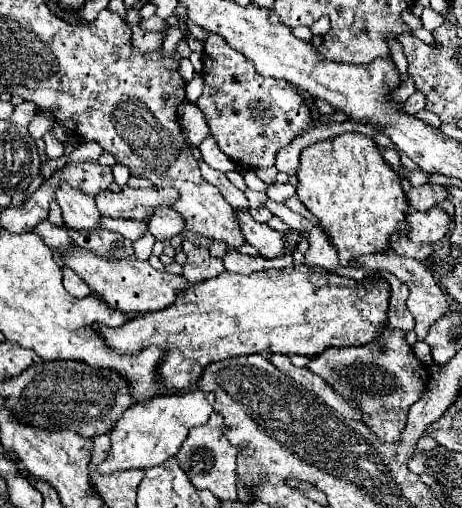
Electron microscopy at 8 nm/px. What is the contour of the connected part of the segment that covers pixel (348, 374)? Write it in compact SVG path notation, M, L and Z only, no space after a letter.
M386 327L376 341L364 347L330 347L312 357L308 365L308 369L314 369L314 373L324 377L334 389L340 389L344 397L356 397L360 407L364 407L364 423L386 443L400 439L408 409L424 395L430 377L428 369L404 341L404 335L404 331L390 331Z

